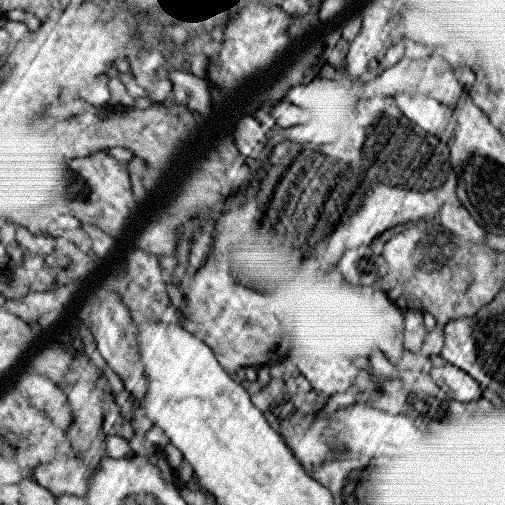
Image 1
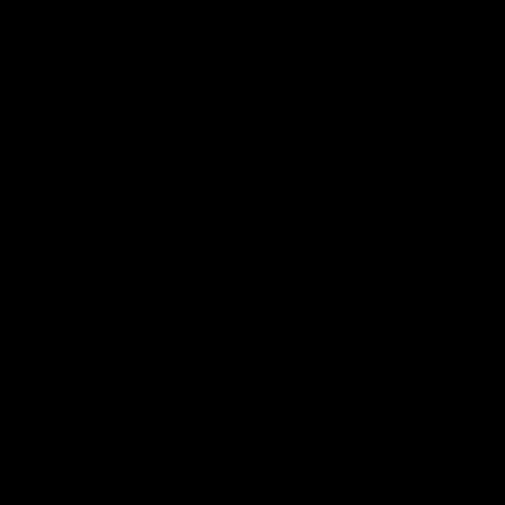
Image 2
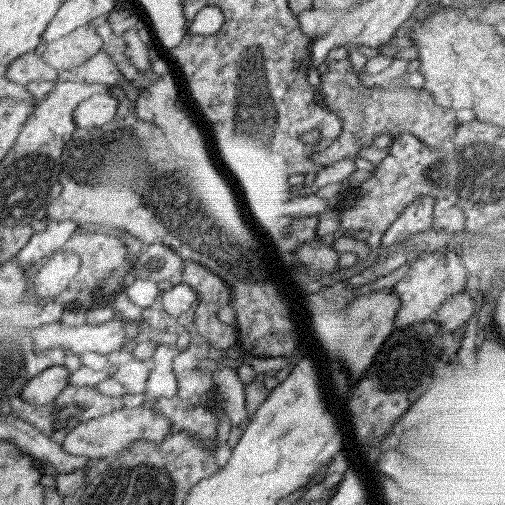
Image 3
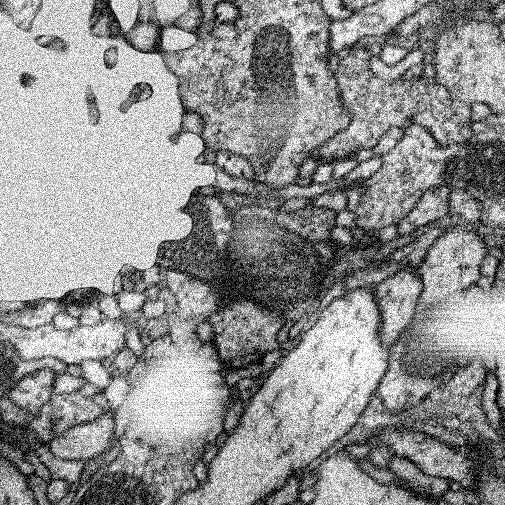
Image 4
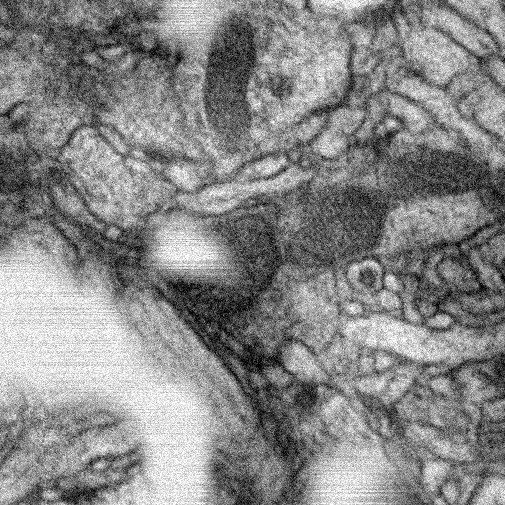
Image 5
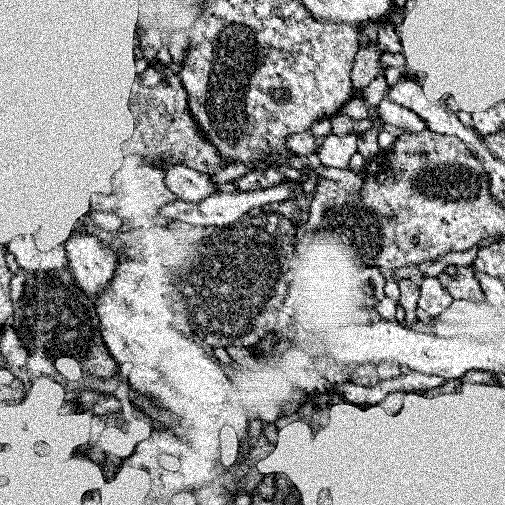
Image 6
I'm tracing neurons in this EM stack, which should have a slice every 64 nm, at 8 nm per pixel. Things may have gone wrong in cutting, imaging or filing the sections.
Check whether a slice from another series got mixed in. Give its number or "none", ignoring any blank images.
none

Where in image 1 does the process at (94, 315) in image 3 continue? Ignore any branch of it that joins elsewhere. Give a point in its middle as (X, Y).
(413, 333)

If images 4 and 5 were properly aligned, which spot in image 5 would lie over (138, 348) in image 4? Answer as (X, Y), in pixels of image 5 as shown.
(366, 348)

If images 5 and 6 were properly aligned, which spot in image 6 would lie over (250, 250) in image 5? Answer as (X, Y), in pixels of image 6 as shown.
(252, 260)

